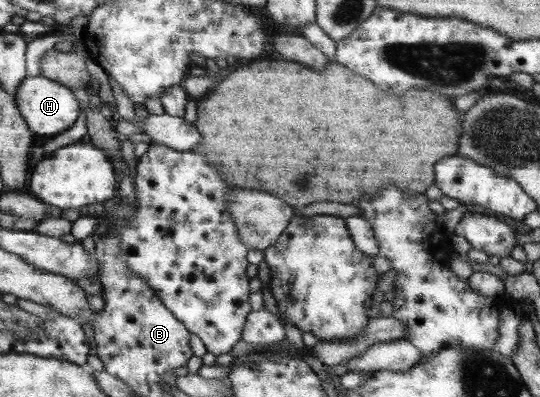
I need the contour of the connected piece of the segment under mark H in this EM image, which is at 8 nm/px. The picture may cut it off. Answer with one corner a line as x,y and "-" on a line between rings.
28,76
19,89
17,102
32,131
39,135
58,135
70,129
80,115
81,103
72,95
72,89
59,81
48,79
48,76

